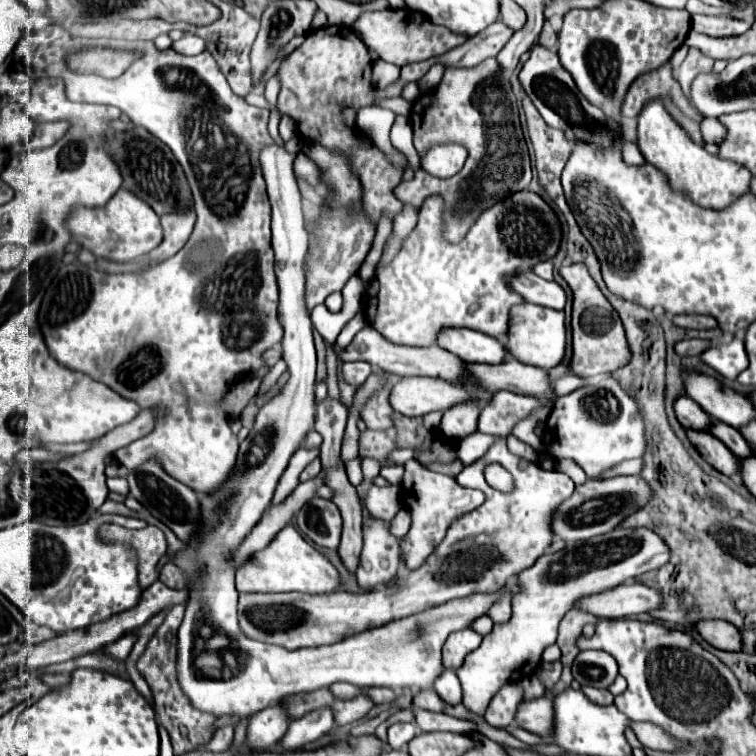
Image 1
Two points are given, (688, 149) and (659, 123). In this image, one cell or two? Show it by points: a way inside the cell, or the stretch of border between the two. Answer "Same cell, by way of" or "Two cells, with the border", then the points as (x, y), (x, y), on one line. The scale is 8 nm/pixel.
Same cell, by way of (672, 150)

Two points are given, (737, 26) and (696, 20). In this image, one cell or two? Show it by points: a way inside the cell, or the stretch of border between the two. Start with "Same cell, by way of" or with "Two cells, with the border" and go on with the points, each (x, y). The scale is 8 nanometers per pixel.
Same cell, by way of (717, 22)

